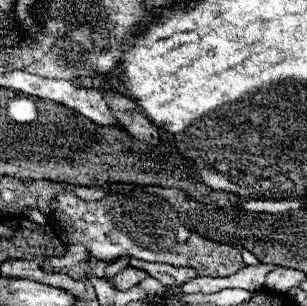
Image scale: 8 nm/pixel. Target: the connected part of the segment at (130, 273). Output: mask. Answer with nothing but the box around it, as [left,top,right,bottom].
[113,266,147,290]

